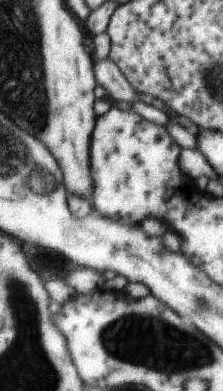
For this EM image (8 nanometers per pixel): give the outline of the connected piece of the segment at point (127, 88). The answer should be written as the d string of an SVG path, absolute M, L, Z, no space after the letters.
M111 57L107 60L94 59L97 80L107 90L107 95L117 102L133 103L141 100L141 92L136 91L127 75Z

